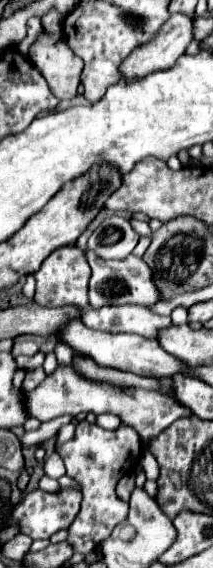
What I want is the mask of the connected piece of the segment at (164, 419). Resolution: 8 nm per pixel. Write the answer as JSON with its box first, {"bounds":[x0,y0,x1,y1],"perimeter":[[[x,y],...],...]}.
{"bounds":[26,364,192,439],"perimeter":[[[58,364],[54,374],[50,374],[36,390],[28,392],[26,402],[30,402],[30,416],[34,416],[42,422],[54,420],[64,414],[78,416],[78,414],[88,414],[88,412],[94,412],[94,414],[114,412],[120,416],[122,422],[130,424],[141,439],[154,438],[174,420],[192,416],[192,412],[186,406],[182,406],[178,400],[174,400],[168,394],[150,392],[150,390],[142,390],[142,388],[118,388],[118,386],[110,386],[110,384],[96,384],[96,382],[90,382],[90,380],[78,376],[76,370],[66,364]]]}

